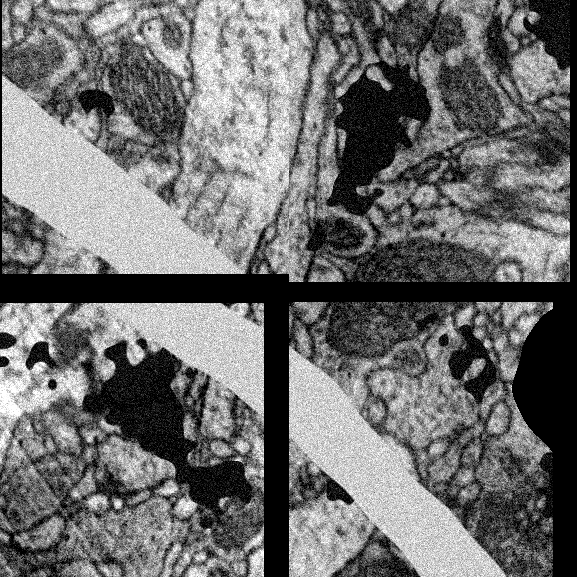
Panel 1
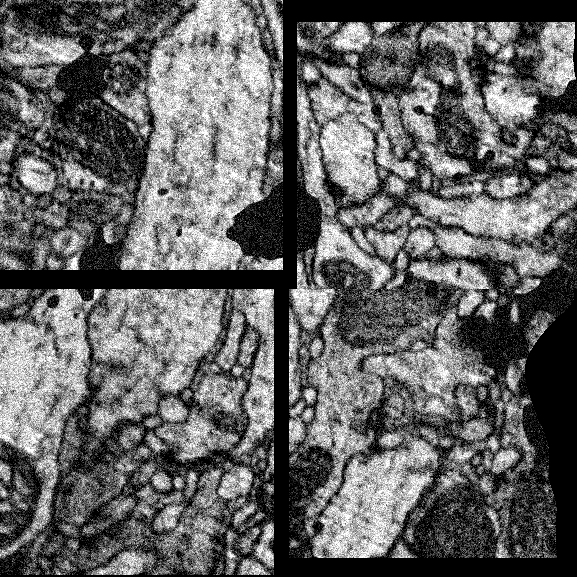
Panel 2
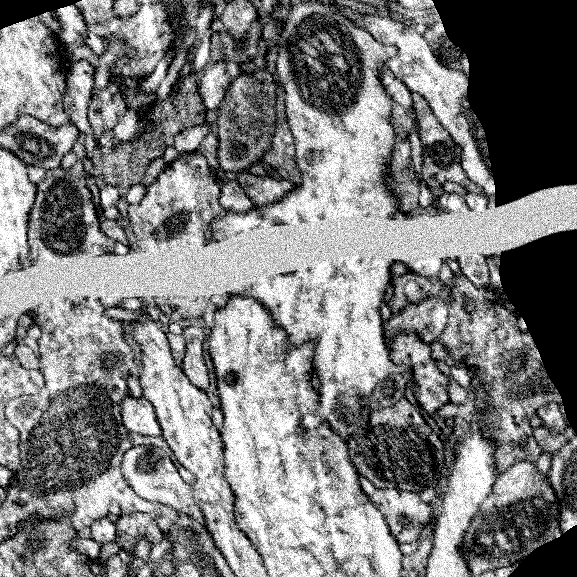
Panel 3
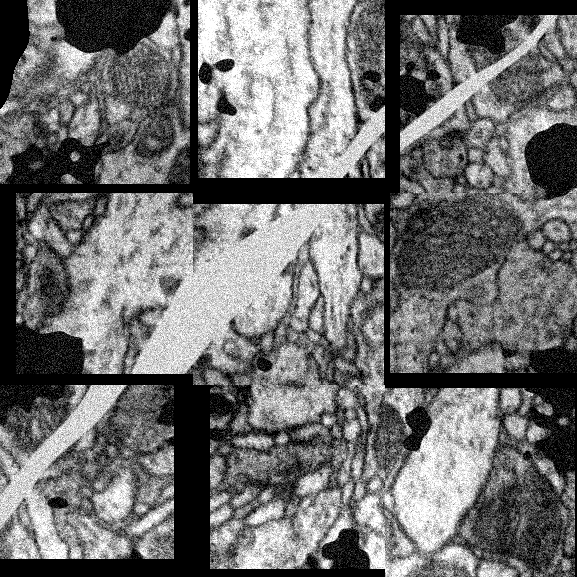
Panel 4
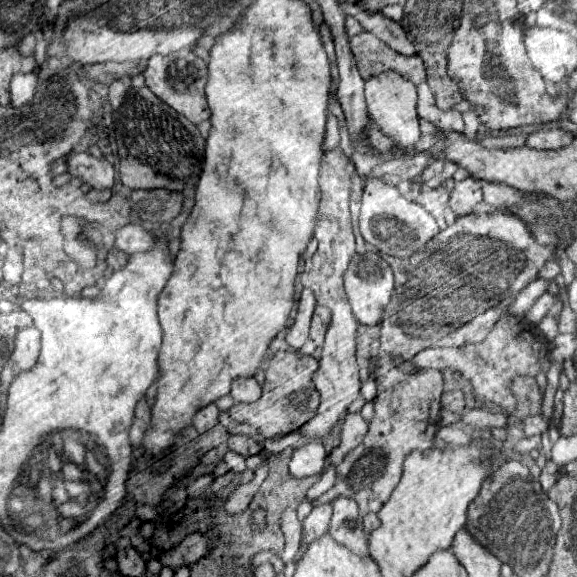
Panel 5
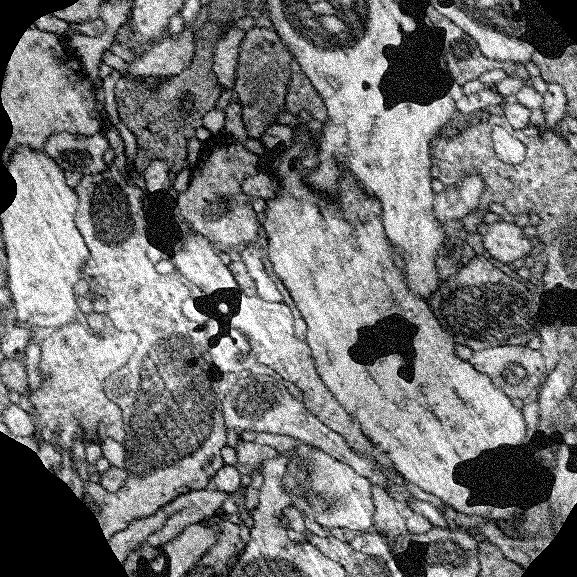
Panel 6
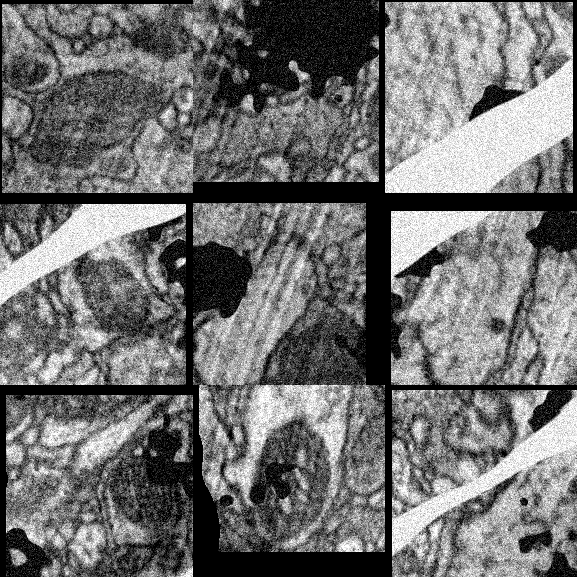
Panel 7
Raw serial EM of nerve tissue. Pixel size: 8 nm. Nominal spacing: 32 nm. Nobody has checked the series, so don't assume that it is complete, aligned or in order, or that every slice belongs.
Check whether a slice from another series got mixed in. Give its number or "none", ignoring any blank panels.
none

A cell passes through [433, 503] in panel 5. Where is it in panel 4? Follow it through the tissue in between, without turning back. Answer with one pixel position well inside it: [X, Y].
[452, 450]

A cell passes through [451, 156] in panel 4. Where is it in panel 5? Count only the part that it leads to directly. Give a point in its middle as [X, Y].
[436, 200]

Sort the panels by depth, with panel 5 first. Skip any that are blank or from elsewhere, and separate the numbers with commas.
5, 2, 6, 1, 7, 3, 4

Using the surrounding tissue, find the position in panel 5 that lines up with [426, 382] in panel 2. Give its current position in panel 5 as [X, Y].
[485, 375]

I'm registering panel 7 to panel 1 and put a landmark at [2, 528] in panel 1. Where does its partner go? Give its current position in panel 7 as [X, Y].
[358, 495]

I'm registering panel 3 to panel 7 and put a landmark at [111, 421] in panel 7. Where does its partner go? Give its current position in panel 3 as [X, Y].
[473, 516]

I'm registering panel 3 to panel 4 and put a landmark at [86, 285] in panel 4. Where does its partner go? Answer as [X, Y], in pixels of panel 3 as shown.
[361, 195]

